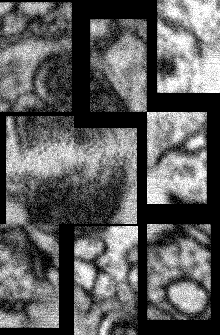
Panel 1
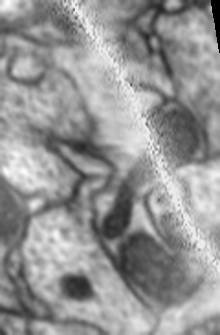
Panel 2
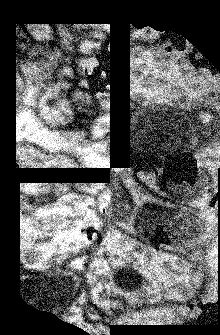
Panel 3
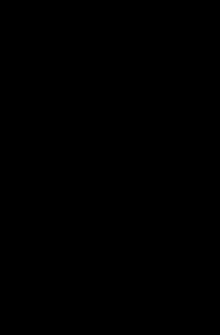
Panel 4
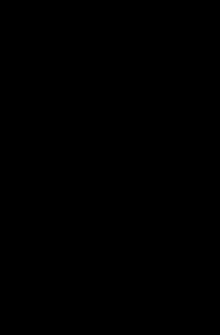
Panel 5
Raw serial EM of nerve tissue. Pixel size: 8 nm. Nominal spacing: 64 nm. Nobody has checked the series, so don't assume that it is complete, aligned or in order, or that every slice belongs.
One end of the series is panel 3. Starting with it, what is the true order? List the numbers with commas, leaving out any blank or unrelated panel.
3, 2, 1

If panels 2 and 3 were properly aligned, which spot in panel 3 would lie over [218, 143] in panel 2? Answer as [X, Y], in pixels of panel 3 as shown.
[207, 113]

